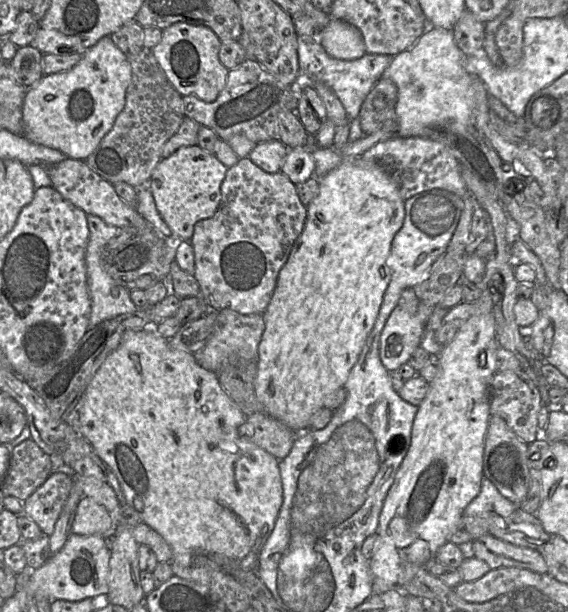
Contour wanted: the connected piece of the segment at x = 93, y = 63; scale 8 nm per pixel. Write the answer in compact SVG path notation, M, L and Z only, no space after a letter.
M111 36L101 38L87 49L80 62L68 71L44 75L27 89L23 103L24 136L36 144L59 150L71 159L86 160L112 129L126 103L131 80L131 66L125 54L114 44Z

